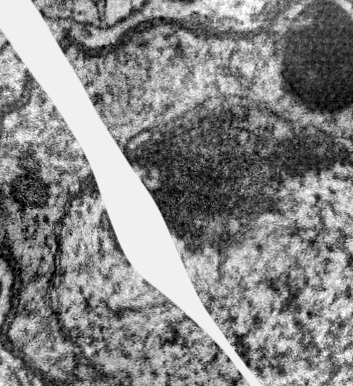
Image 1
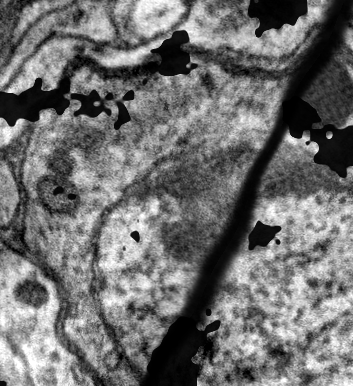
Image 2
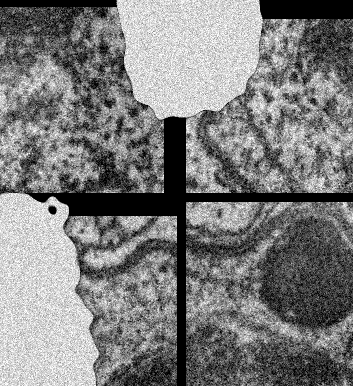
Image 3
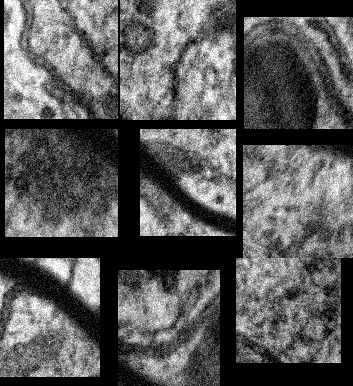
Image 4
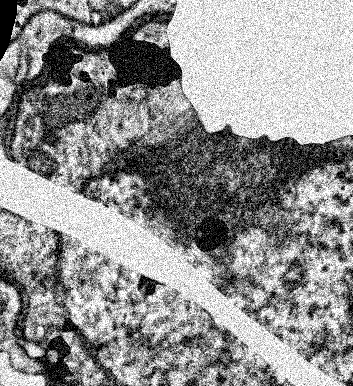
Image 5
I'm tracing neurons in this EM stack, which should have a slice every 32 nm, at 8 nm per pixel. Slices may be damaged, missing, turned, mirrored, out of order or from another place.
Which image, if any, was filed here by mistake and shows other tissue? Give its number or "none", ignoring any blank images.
none

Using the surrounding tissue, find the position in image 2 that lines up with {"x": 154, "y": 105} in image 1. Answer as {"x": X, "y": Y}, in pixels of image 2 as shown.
{"x": 177, "y": 132}

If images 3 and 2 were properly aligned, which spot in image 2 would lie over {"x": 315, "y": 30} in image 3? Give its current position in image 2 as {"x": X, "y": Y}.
{"x": 175, "y": 227}

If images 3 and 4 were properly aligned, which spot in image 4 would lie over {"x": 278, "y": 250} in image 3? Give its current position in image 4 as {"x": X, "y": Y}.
{"x": 200, "y": 355}

